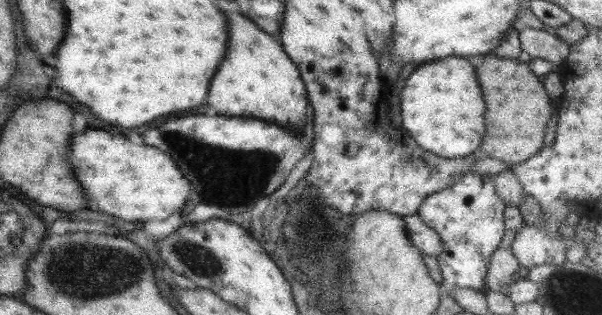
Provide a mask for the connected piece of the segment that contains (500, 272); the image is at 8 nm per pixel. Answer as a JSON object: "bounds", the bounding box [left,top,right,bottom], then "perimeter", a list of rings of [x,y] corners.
{"bounds":[483,248,518,291],"perimeter":[[[497,248],[490,255],[487,273],[483,280],[483,291],[499,291],[501,287],[512,281],[513,273],[516,273],[518,263],[510,248]]]}

